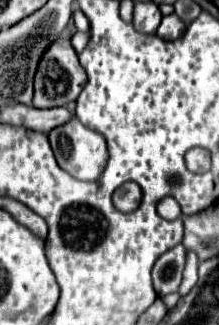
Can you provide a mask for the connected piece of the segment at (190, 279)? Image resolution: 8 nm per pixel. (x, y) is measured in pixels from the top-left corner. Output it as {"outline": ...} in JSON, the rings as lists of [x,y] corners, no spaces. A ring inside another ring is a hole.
{"outline":[[[188,252],[188,254],[186,254],[184,280],[182,280],[180,288],[178,288],[178,294],[180,294],[180,296],[188,294],[188,292],[194,288],[194,284],[196,284],[196,282],[198,282],[198,256],[196,256],[194,252]]]}

